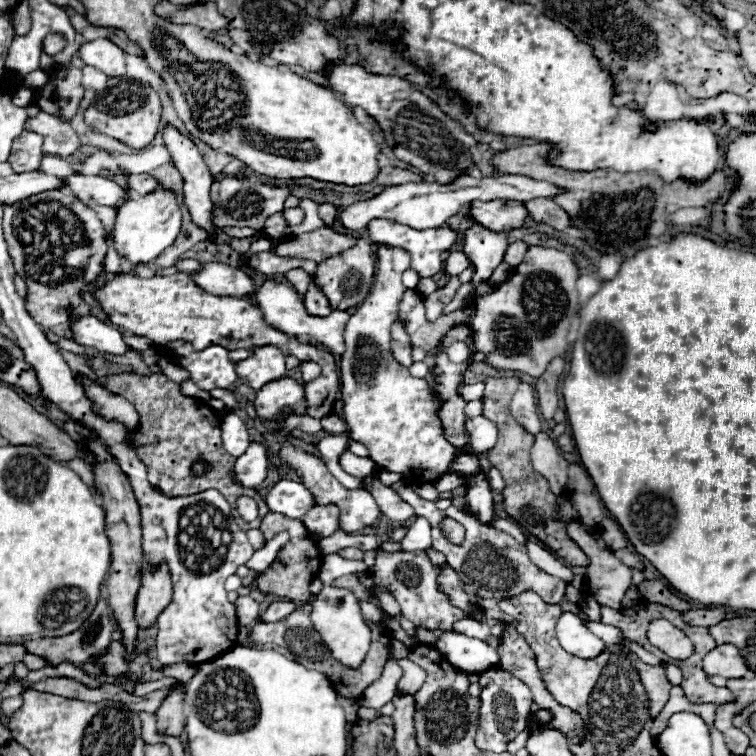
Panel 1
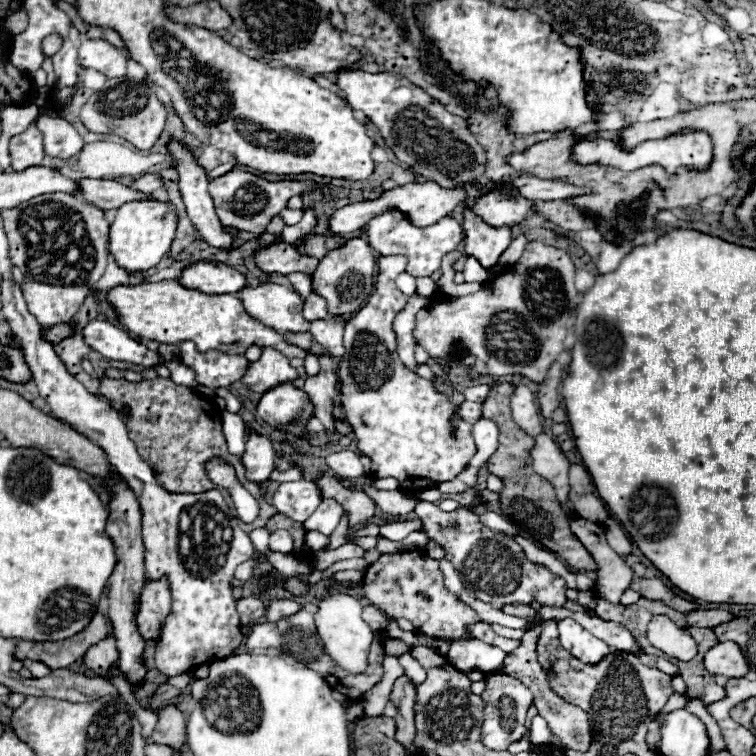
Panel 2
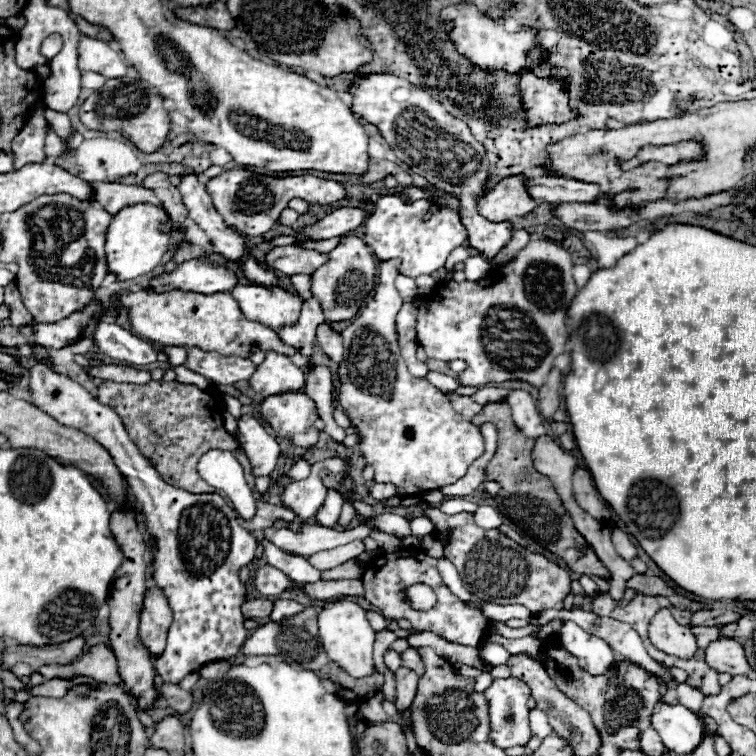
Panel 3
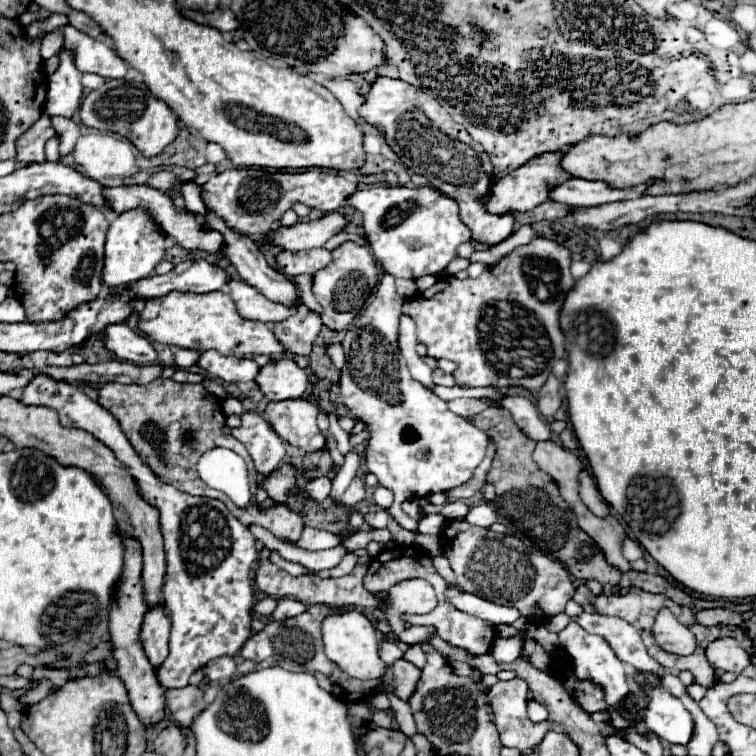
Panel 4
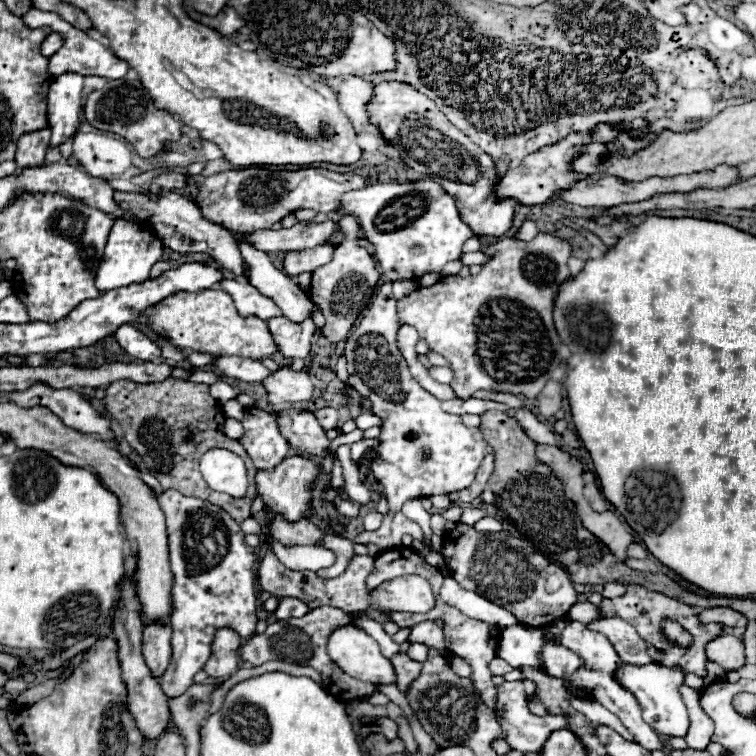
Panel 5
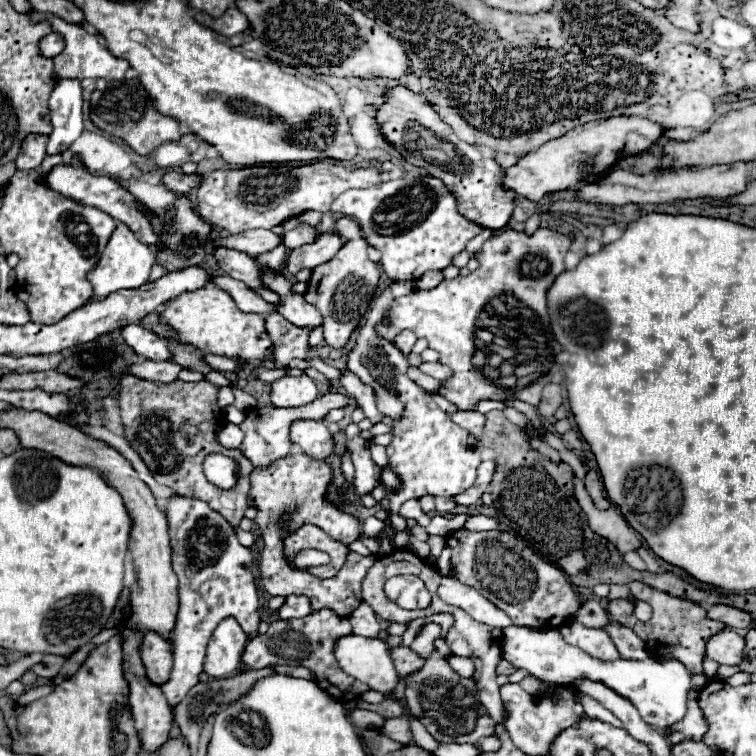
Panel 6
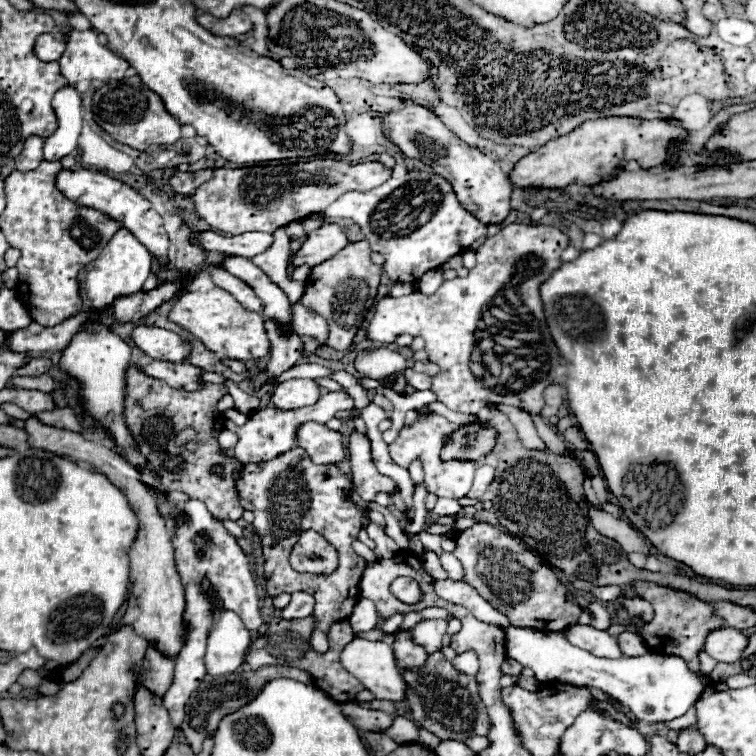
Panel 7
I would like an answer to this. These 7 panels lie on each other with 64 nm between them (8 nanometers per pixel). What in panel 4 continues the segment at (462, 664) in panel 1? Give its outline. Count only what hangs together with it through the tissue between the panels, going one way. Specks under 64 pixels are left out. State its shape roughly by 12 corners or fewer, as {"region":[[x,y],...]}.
{"region":[[496,638],[490,656],[496,662],[514,662],[522,638]]}

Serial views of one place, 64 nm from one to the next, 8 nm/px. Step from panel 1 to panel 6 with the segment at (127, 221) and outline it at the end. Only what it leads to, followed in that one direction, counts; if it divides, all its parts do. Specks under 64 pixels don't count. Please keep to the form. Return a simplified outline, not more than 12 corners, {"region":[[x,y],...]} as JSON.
{"region":[[118,222],[88,274],[94,300],[146,284],[158,256]]}

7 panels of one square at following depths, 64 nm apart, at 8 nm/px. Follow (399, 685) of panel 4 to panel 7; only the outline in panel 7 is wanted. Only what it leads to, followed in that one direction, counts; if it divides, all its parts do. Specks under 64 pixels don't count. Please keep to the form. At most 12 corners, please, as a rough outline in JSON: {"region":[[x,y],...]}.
{"region":[[410,630],[392,644],[398,668],[420,668],[428,658],[410,640]]}

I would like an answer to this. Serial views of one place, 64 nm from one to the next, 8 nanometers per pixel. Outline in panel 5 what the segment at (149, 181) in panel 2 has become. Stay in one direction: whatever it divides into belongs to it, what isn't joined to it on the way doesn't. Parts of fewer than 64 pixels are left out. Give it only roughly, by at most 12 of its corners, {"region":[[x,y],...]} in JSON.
{"region":[[176,172],[154,178],[164,190],[186,188],[186,178]]}

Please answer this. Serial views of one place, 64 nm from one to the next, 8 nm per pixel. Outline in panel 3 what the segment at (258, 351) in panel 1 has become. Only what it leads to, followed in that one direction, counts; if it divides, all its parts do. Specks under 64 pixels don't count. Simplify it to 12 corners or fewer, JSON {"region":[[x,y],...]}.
{"region":[[270,350],[248,382],[262,396],[304,386],[304,372]]}

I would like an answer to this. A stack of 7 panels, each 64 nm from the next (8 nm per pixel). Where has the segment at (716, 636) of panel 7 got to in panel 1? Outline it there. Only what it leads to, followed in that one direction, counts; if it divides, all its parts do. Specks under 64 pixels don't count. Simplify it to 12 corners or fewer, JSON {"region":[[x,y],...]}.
{"region":[[732,644],[710,650],[702,668],[710,676],[744,678],[748,666]]}

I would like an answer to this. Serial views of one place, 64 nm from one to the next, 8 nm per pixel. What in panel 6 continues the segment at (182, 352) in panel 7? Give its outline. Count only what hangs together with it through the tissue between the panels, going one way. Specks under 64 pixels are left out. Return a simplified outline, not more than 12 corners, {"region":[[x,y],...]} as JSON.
{"region":[[138,324],[122,328],[124,342],[146,360],[170,358],[168,342]]}

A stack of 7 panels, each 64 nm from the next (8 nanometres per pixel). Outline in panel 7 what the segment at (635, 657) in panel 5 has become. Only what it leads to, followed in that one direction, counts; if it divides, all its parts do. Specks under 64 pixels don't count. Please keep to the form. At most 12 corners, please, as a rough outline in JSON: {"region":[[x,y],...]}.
{"region":[[634,632],[616,636],[624,656],[642,656],[644,640]]}

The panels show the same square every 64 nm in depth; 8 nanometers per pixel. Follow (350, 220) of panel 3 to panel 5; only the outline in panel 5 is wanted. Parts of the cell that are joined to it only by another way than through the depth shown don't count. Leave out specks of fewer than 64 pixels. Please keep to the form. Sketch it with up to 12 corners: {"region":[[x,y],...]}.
{"region":[[298,222],[260,230],[246,240],[264,252],[322,246],[338,222]]}

